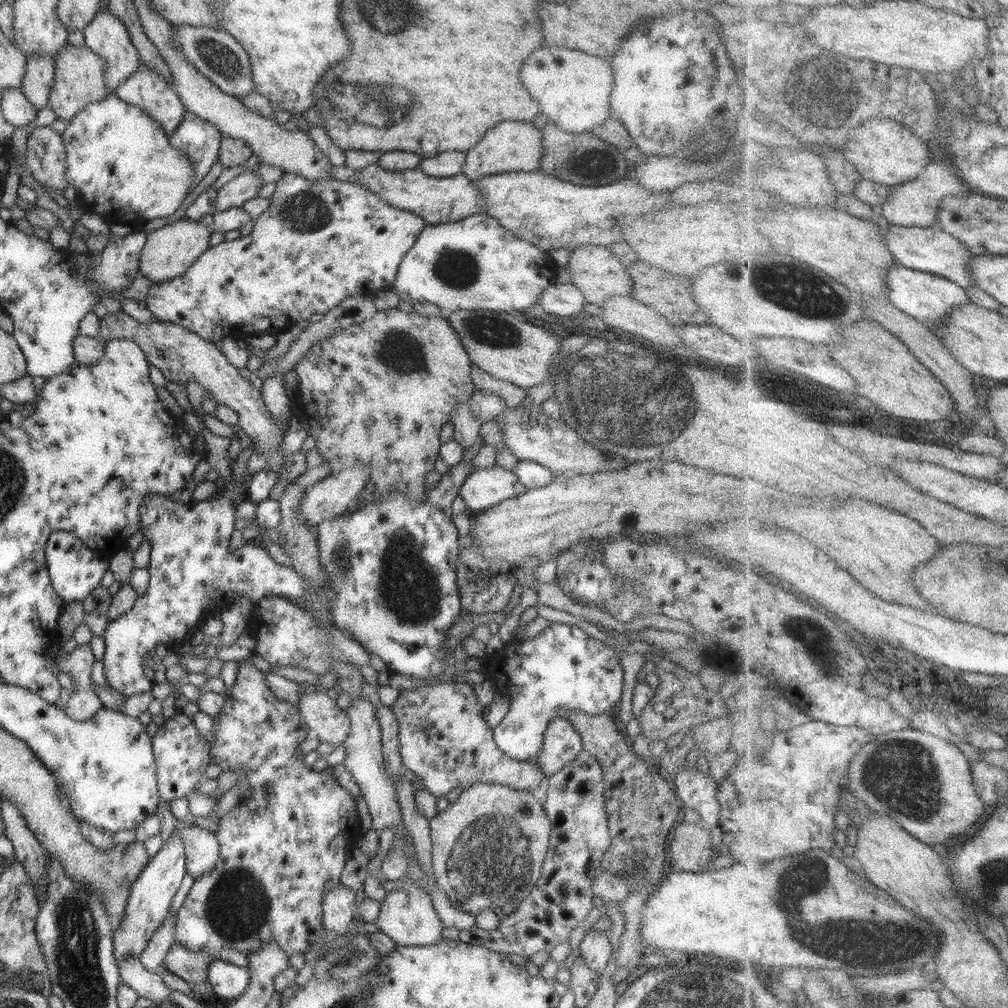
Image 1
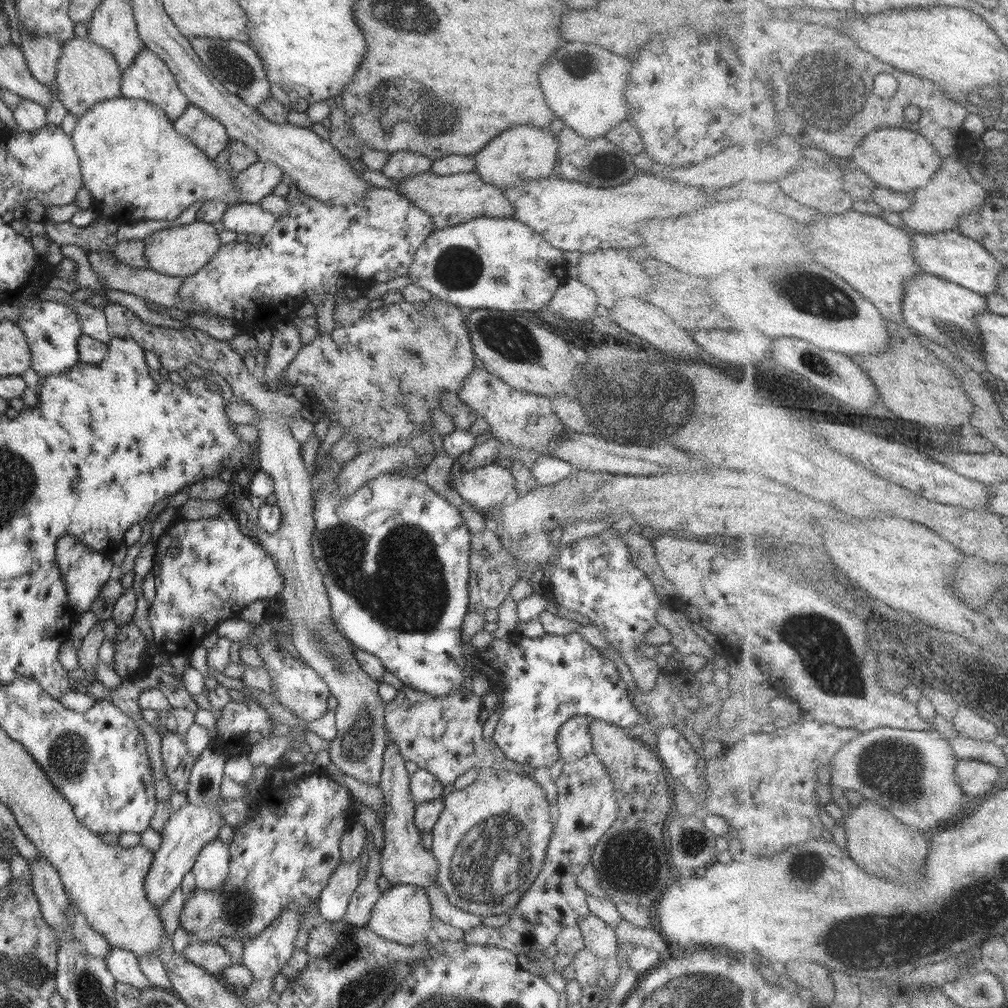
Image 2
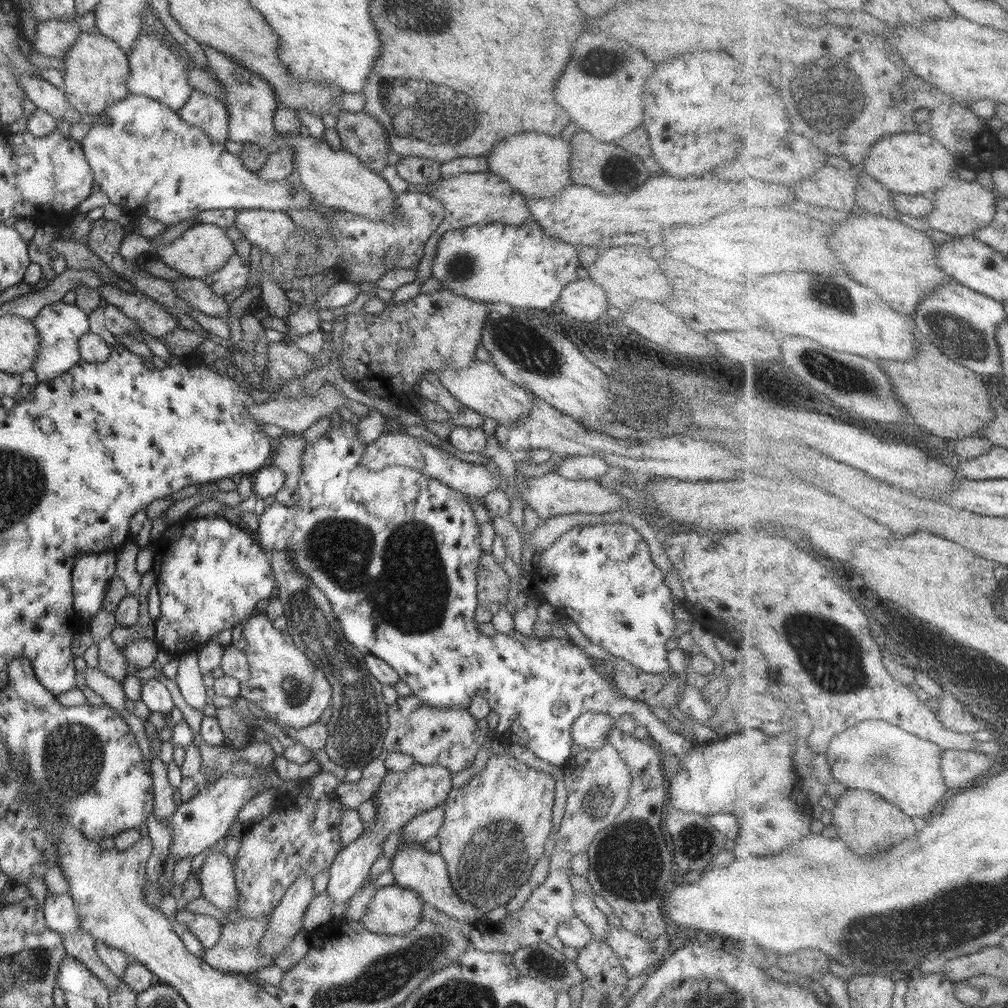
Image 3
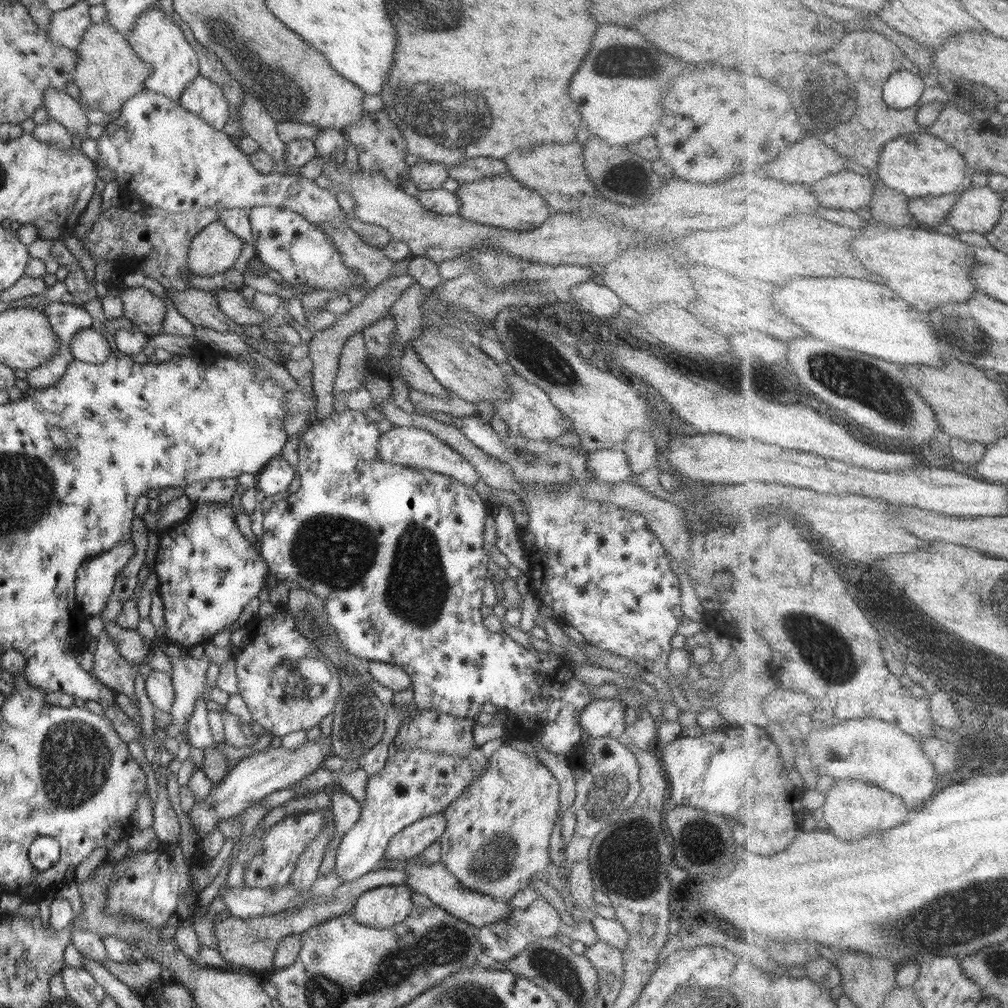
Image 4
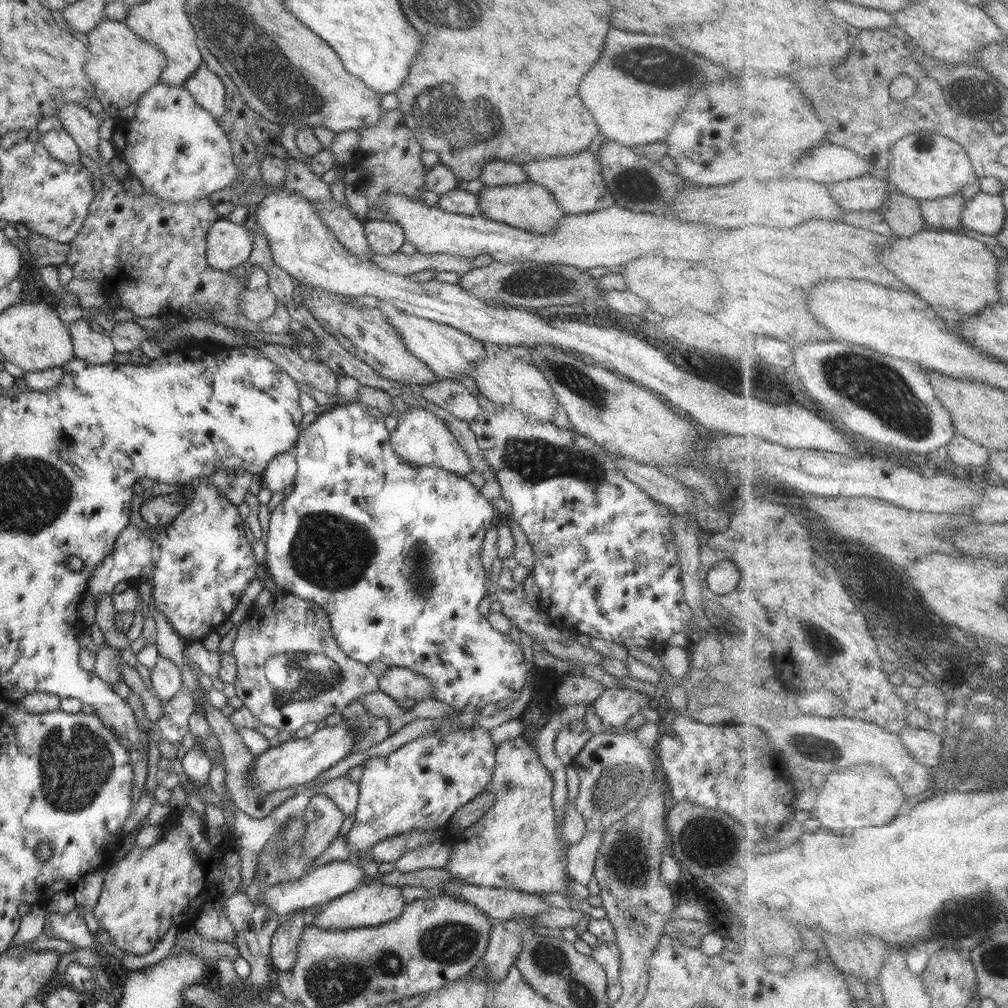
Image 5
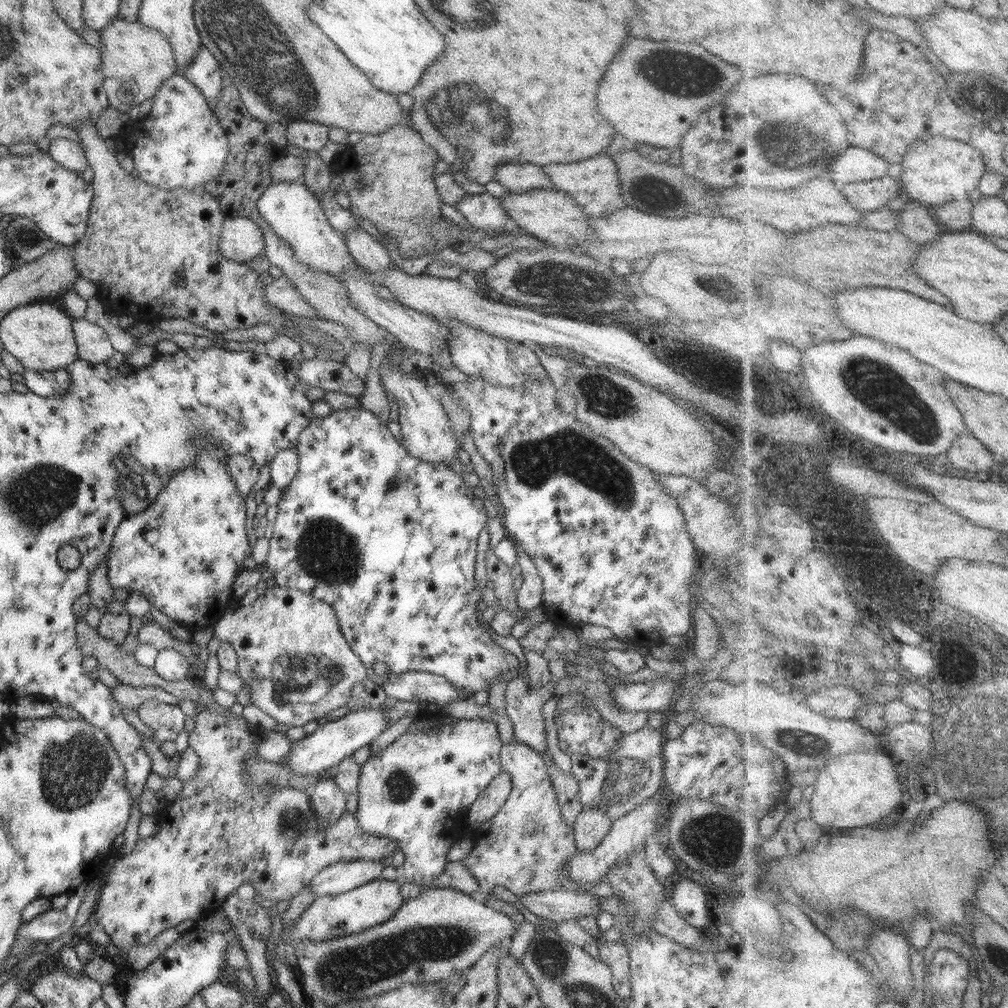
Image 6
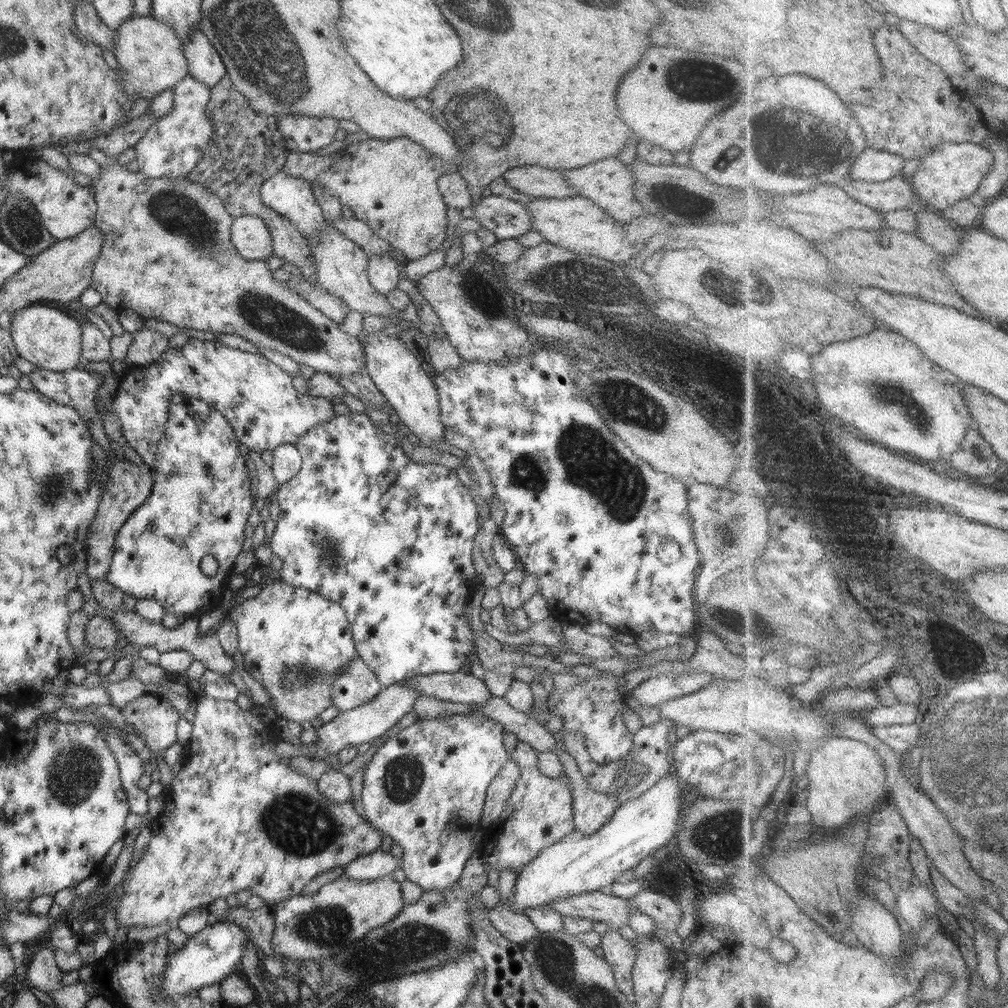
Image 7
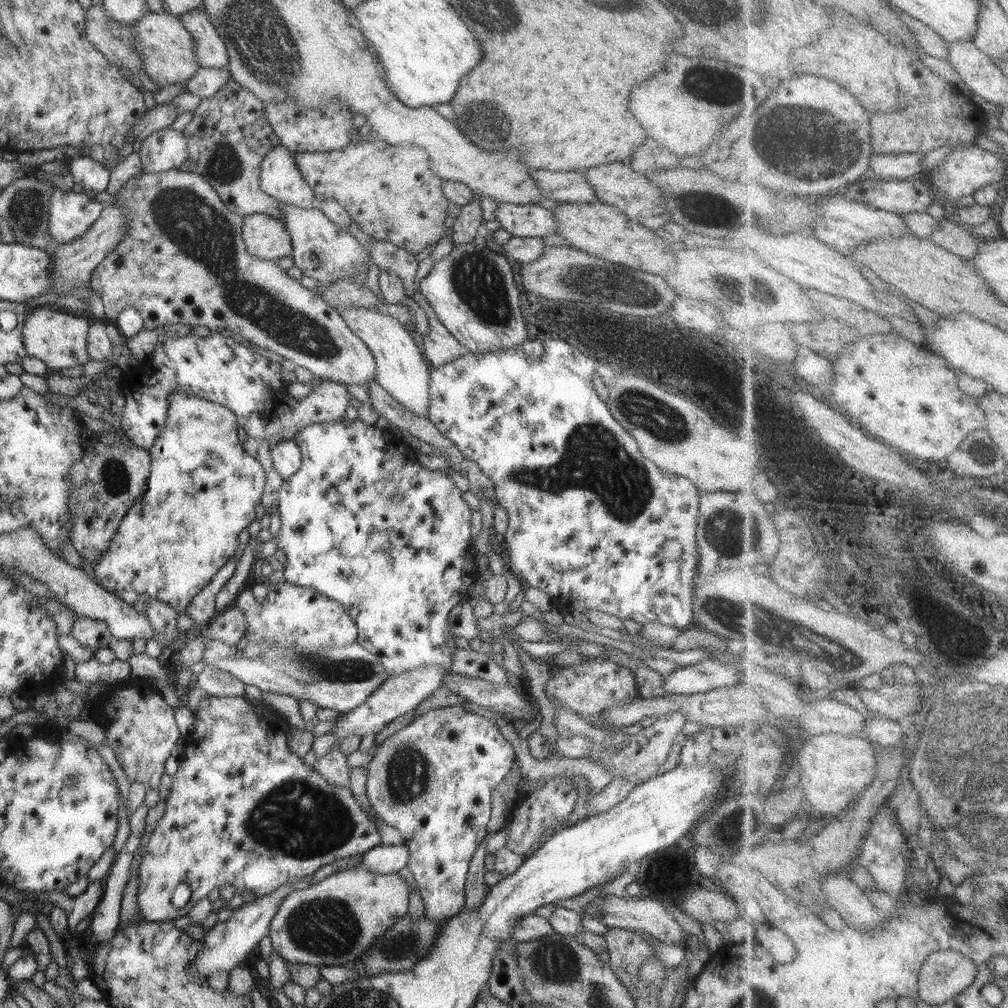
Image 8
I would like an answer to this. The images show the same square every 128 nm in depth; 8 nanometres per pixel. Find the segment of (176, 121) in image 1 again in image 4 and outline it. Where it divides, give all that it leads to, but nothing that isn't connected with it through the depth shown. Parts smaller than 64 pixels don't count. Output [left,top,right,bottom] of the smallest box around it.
[127,6,199,101]

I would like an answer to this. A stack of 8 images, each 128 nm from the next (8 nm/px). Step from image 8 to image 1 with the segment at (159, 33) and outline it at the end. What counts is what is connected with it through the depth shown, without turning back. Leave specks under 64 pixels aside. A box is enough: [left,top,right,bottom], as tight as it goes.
[48,45,110,123]

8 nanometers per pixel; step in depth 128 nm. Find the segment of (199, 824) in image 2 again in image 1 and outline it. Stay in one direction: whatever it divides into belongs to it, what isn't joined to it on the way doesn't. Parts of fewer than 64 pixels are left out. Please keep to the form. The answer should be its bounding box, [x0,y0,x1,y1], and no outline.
[113,834,186,965]

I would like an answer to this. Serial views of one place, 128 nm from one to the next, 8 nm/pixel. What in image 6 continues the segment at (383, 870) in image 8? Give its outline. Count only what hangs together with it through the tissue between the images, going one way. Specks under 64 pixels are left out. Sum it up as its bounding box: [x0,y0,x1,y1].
[306,860,382,899]

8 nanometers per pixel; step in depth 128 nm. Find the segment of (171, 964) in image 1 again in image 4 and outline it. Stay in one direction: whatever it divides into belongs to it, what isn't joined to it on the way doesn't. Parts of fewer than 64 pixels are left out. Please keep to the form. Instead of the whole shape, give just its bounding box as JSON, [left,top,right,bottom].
[212,868,407,974]

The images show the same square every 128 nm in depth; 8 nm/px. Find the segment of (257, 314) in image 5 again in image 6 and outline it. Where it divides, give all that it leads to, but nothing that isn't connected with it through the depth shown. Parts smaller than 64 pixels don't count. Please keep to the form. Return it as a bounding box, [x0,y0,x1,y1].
[263,277,317,318]

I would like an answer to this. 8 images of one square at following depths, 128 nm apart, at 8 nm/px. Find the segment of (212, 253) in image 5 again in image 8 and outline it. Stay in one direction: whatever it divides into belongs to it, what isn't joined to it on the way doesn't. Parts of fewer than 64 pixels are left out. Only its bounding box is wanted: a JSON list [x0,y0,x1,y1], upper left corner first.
[242,214,292,261]

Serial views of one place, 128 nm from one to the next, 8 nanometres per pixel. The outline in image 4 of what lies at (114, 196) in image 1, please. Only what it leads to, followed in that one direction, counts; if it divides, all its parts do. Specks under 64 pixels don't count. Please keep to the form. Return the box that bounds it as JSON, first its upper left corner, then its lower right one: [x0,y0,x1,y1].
[95,90,349,227]

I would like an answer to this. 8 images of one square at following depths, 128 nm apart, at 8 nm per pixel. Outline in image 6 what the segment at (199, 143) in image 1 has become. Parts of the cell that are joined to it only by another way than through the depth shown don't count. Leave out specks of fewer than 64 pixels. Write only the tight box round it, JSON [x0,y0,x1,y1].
[182,45,224,105]

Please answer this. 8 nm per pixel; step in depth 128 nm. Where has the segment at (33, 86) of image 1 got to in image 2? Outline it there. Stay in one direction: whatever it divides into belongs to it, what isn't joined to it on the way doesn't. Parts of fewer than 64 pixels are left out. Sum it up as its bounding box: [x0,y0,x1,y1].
[20,35,64,86]

